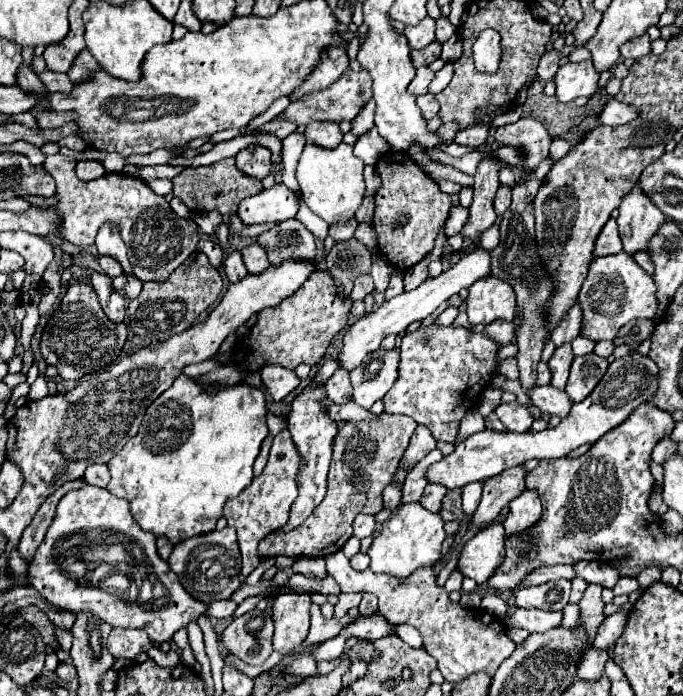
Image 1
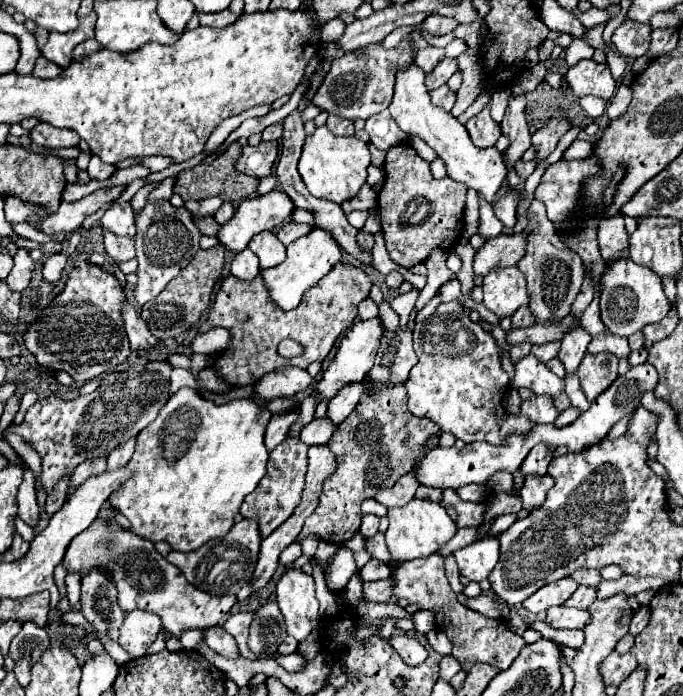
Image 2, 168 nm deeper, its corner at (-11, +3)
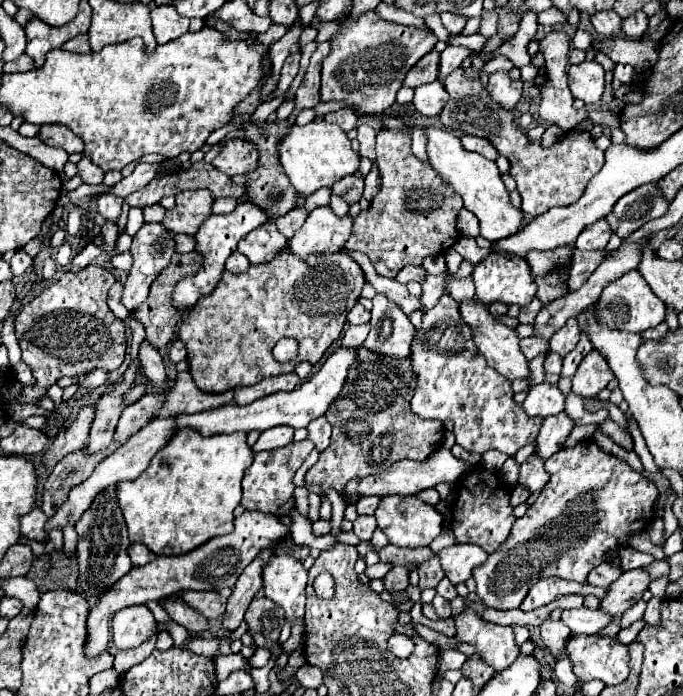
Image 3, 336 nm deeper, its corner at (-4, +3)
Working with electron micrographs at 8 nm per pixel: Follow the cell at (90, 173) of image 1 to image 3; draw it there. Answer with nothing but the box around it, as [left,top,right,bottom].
[77,156,105,184]

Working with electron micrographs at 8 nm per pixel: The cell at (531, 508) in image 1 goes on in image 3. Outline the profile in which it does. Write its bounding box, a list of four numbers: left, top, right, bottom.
[519,454,549,492]

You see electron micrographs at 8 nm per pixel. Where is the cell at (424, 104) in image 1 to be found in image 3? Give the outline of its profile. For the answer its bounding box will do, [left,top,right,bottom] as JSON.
[413,80,449,116]

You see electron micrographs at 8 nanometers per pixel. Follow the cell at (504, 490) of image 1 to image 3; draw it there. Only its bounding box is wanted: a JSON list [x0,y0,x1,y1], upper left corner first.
[537,412,575,460]

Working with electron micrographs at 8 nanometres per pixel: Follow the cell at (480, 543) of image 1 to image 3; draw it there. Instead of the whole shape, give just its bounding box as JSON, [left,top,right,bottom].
[437,544,487,586]

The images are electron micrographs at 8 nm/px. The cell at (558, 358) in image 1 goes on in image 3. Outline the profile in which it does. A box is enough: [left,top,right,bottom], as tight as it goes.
[551,318,579,356]

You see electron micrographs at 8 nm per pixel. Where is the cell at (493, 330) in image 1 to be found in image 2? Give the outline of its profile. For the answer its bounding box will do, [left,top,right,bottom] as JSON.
[512,306,534,328]

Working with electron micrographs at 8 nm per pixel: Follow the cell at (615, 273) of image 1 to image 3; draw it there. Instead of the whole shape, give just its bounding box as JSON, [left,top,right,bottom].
[597,270,665,332]

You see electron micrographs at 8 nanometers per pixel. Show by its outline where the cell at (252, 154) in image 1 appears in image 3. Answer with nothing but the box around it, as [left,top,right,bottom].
[211,138,257,176]

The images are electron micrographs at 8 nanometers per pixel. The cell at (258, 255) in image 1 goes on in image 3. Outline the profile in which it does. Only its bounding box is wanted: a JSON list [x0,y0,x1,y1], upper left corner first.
[237,220,287,264]

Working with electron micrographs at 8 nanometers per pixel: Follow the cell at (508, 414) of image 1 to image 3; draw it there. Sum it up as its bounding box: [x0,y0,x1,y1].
[523,382,565,418]

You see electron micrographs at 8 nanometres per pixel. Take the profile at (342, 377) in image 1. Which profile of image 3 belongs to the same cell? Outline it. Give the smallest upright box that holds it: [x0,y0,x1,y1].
[307,416,331,452]

